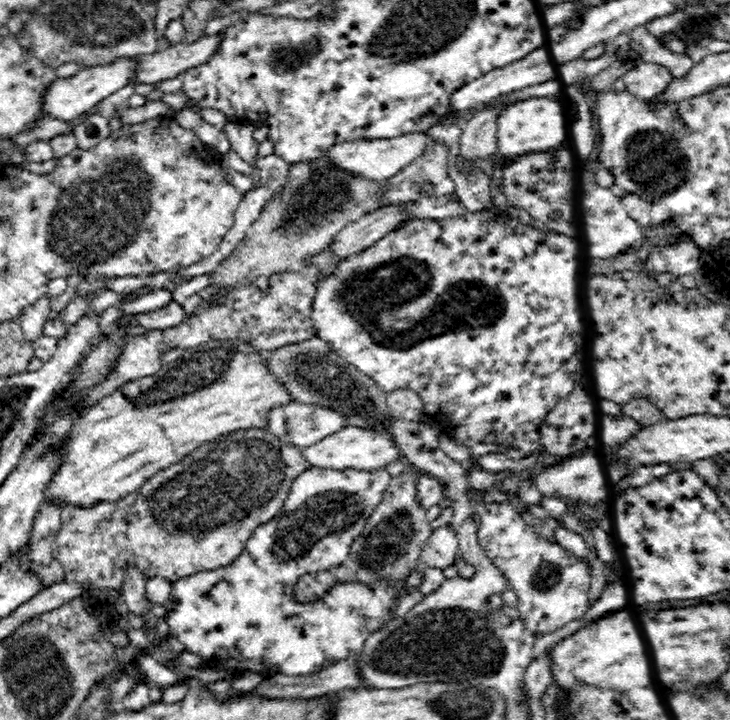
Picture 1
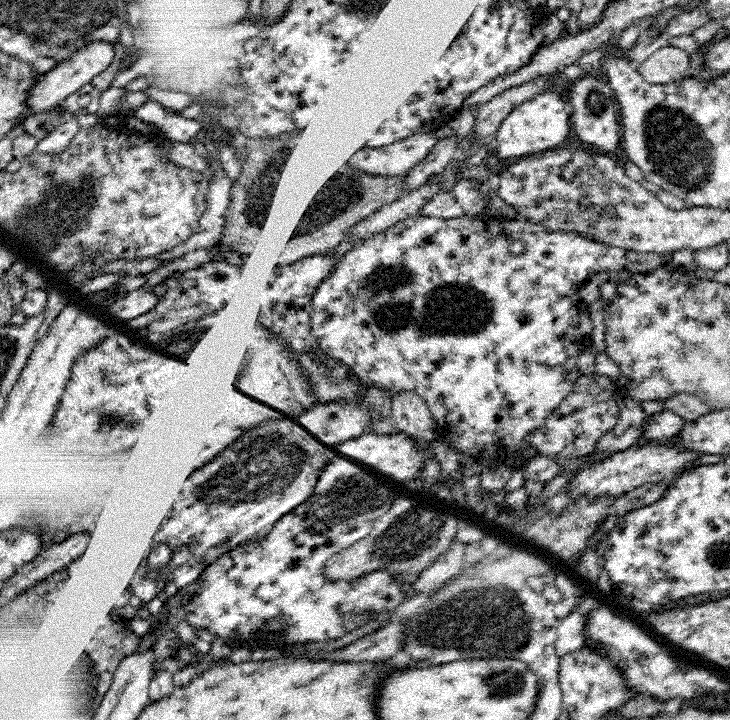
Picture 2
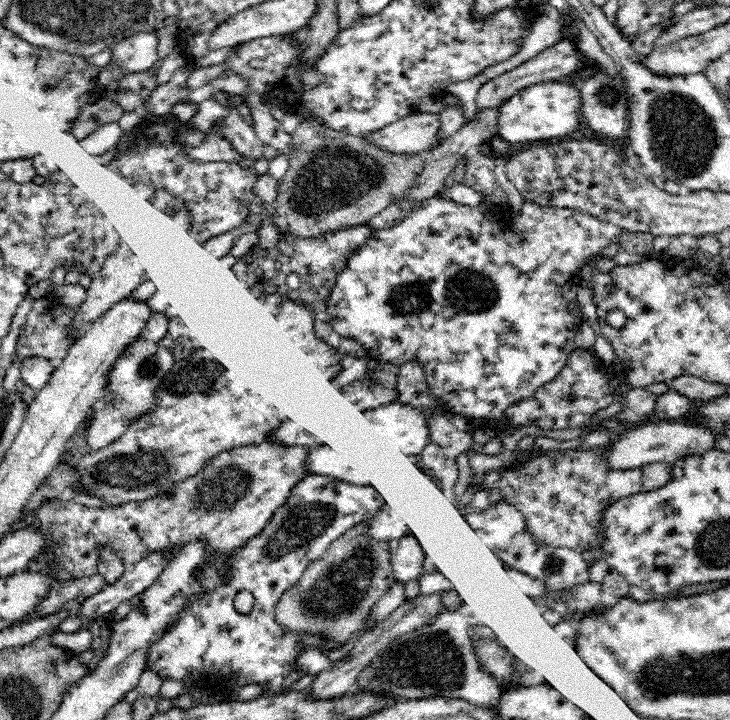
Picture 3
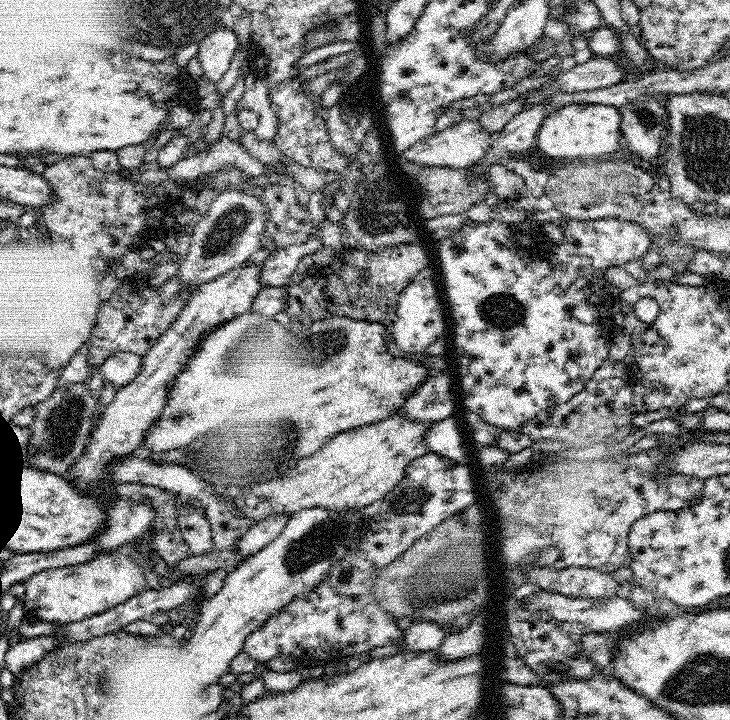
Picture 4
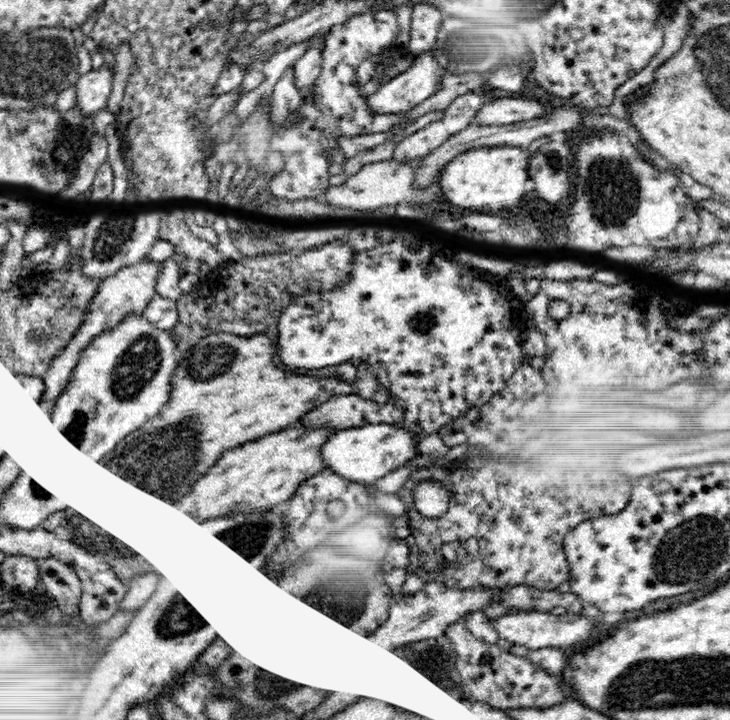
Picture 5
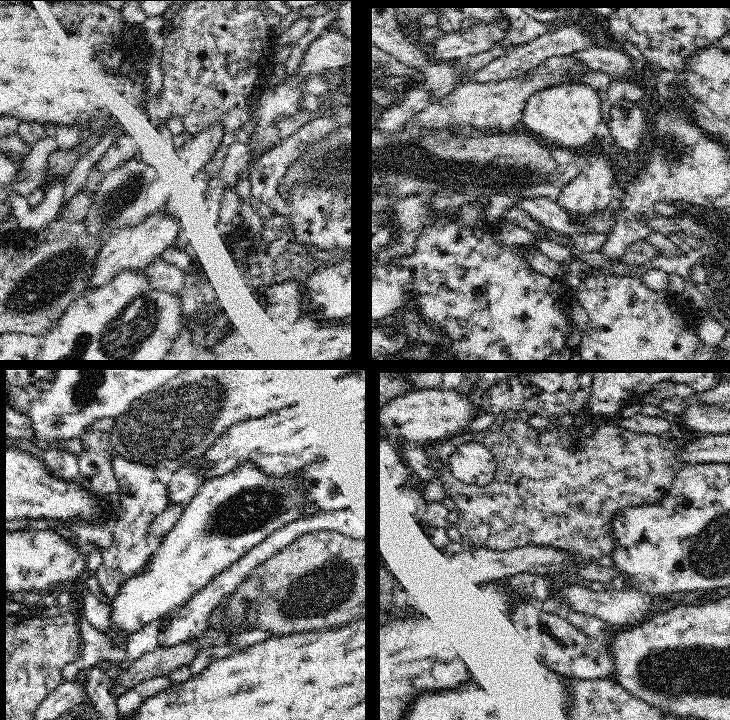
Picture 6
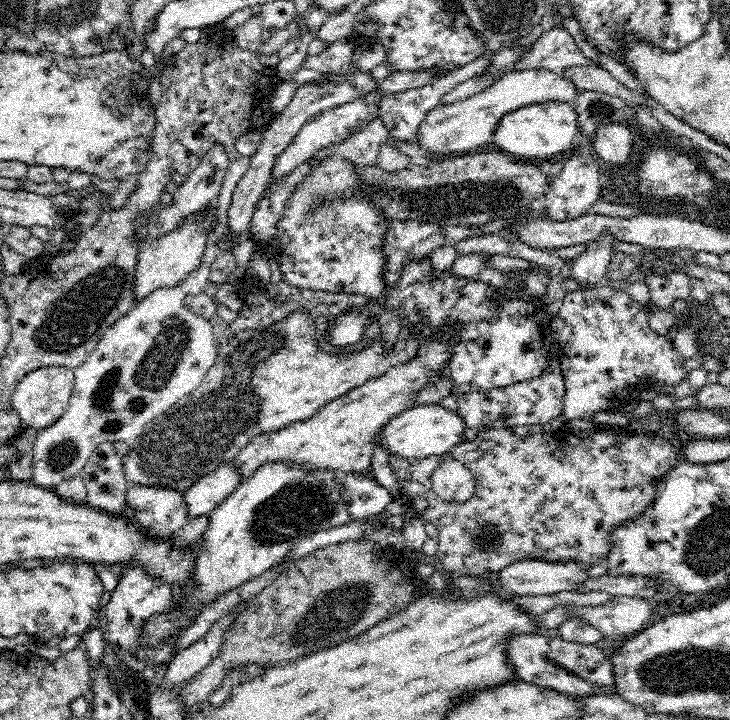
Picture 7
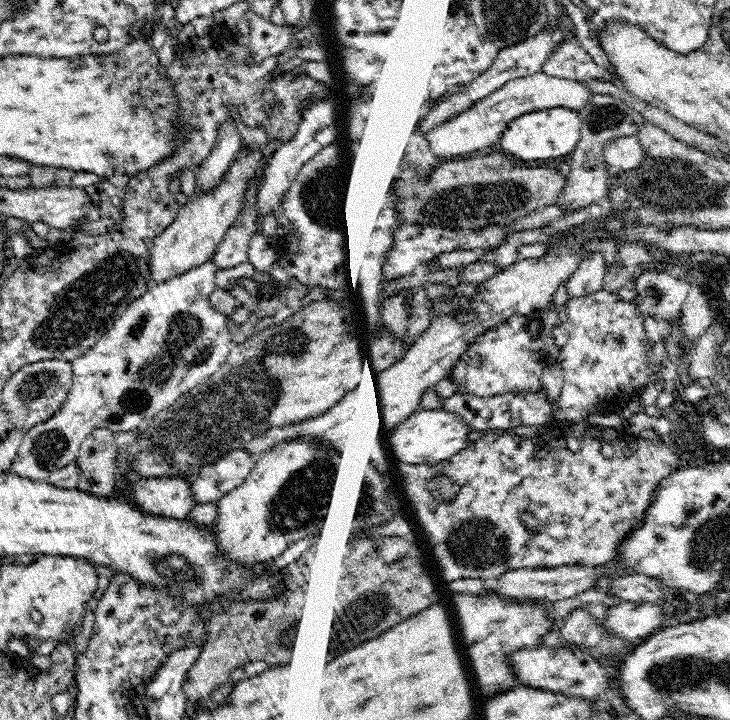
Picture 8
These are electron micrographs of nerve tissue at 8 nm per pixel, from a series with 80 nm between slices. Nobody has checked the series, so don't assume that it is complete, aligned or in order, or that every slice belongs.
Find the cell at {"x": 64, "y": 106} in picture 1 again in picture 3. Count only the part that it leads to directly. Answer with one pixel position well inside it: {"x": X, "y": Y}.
{"x": 138, "y": 53}

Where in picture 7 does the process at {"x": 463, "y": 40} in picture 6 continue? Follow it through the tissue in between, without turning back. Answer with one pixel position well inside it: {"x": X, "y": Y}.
{"x": 331, "y": 128}

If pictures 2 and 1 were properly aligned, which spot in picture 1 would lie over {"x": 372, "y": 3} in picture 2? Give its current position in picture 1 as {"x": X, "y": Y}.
{"x": 422, "y": 33}

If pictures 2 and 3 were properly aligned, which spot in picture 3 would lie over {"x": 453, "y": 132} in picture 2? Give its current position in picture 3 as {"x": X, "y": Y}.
{"x": 449, "y": 116}

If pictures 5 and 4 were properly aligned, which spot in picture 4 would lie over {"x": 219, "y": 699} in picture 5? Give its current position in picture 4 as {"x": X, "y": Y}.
{"x": 354, "y": 621}

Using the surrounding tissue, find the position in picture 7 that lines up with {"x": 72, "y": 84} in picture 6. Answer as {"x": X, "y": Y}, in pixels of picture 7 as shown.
{"x": 78, "y": 125}

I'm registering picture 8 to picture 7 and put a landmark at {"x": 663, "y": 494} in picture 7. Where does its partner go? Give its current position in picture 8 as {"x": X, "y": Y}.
{"x": 656, "y": 500}

